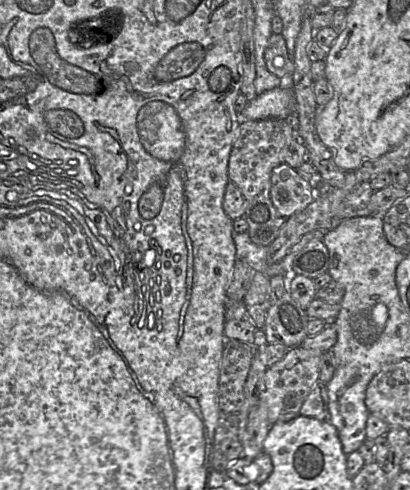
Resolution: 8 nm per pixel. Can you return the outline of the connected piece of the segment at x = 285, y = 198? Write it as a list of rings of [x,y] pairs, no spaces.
[[[282,163],[272,171],[270,196],[278,213],[289,218],[312,203],[316,192],[309,180],[299,175],[296,169]]]

